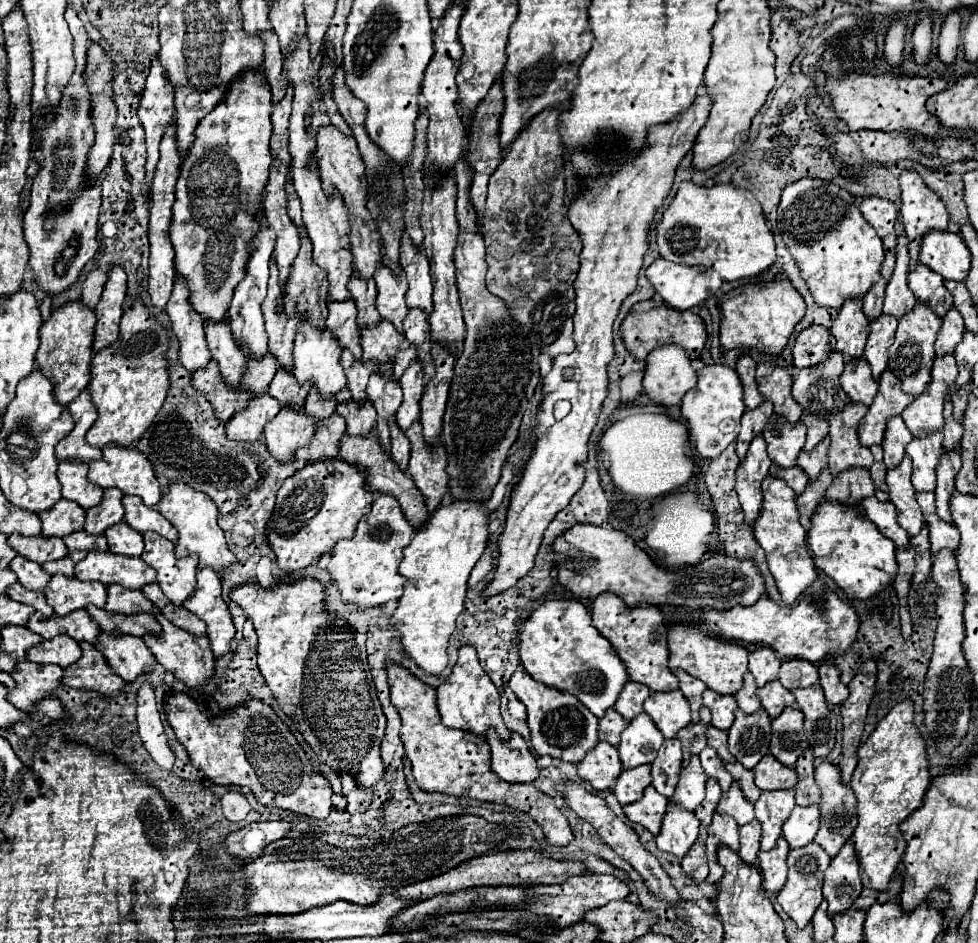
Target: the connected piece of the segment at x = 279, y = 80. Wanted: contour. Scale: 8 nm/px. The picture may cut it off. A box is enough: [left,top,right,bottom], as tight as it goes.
[262,31,286,103]

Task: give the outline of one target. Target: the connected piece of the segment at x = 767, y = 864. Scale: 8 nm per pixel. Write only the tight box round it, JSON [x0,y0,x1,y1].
[760,837,788,895]

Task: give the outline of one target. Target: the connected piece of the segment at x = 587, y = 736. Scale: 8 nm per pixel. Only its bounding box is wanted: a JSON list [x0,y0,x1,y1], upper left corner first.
[508,671,598,763]

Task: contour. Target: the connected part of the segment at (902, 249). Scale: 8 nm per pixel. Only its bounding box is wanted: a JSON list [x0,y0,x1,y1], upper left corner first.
[884,233,916,319]

